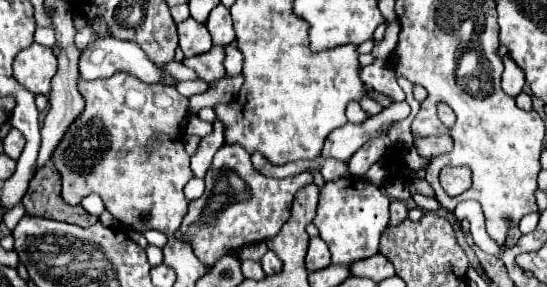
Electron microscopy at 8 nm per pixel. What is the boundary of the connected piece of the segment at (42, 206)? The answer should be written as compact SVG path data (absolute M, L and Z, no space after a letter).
M47 164L37 168L27 194L23 196L23 206L29 216L41 216L51 220L63 220L77 226L91 226L97 222L95 216L85 212L81 206L69 206L61 198L61 178L55 166Z

